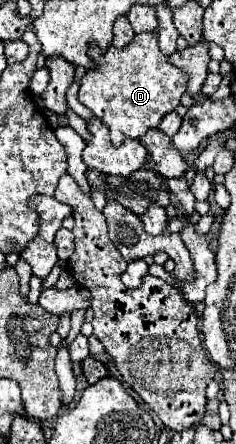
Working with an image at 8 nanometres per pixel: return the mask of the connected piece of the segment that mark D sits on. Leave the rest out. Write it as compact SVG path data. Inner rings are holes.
M144 32L136 34L126 48L108 46L96 68L88 70L80 80L78 100L108 126L112 144L120 146L124 138L140 138L146 130L156 128L162 116L180 104L186 82L186 74L172 66L168 56L160 52L158 32Z

